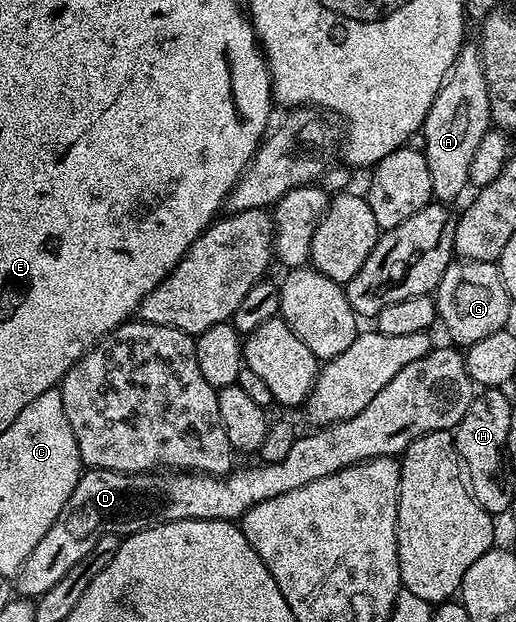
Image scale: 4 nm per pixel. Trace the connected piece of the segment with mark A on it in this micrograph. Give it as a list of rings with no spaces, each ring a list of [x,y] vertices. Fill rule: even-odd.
[[[468,42],[459,50],[422,127],[422,149],[429,165],[433,197],[439,203],[450,204],[469,185],[470,163],[479,141],[491,127],[491,117],[480,49],[475,43]]]

